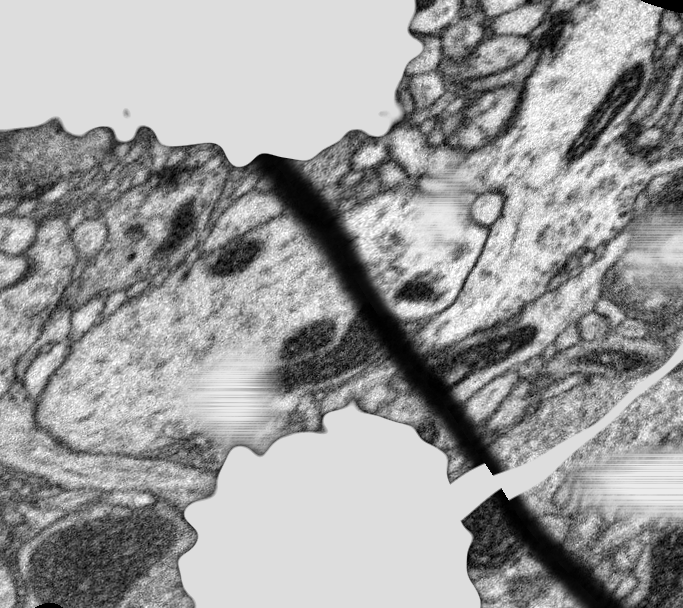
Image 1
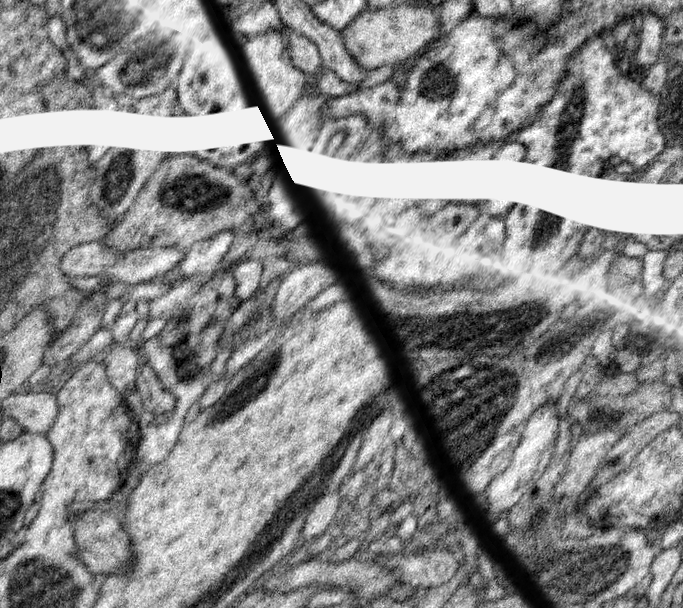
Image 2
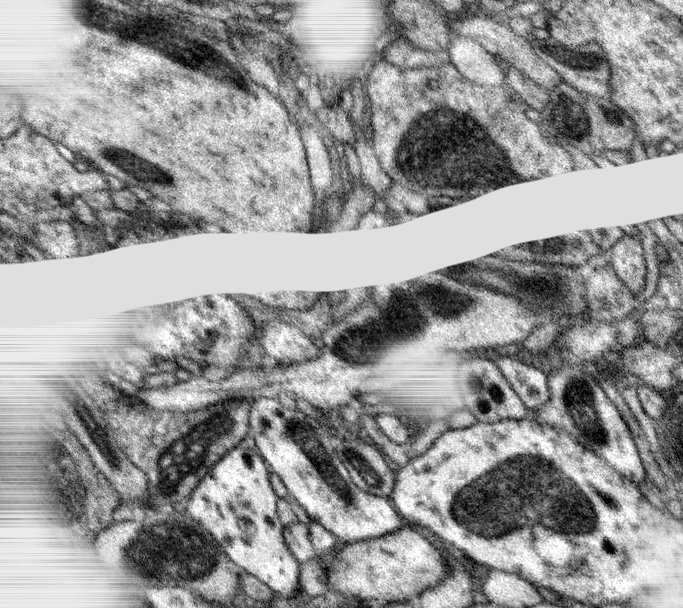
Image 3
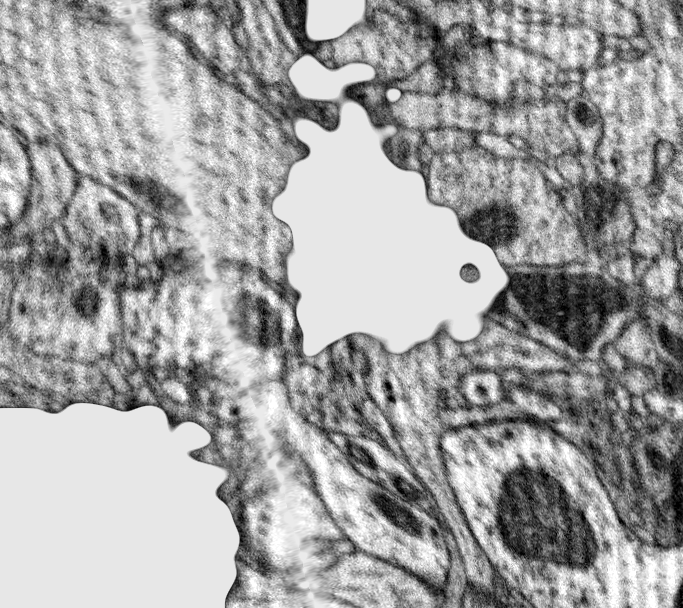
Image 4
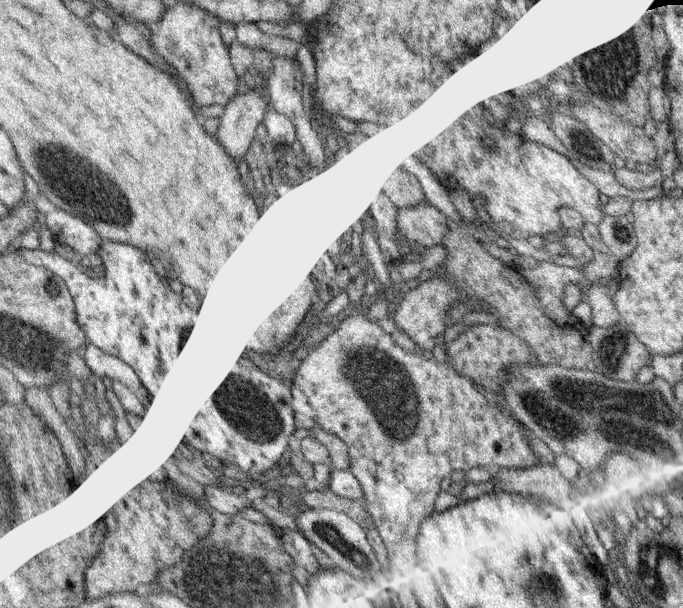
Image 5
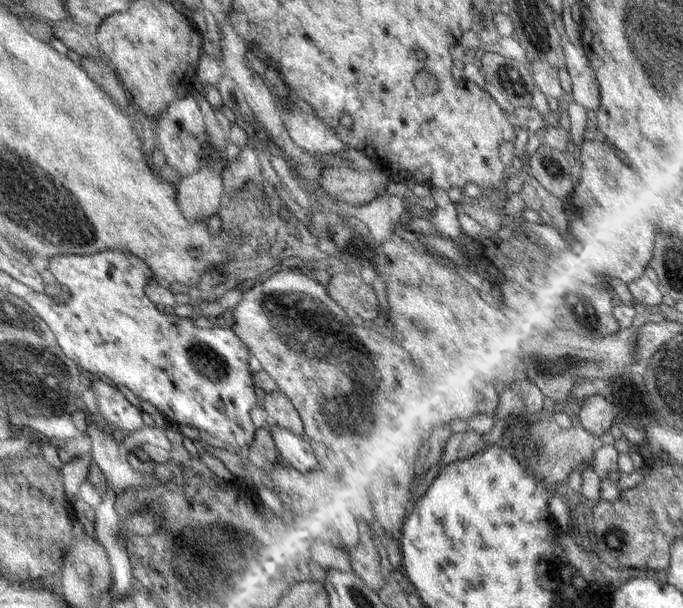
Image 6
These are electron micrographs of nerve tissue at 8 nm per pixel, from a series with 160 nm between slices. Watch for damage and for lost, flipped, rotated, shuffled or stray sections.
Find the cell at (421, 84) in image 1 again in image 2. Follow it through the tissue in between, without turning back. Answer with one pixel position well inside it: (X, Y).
(296, 11)

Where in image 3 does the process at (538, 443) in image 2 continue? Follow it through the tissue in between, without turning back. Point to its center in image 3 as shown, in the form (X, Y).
(470, 58)

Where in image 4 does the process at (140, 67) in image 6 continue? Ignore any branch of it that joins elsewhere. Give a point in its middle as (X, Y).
(200, 23)

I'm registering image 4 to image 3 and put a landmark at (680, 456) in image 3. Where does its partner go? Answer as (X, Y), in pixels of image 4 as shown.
(668, 489)

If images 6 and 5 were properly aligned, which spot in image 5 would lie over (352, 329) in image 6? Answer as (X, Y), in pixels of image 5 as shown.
(397, 371)

